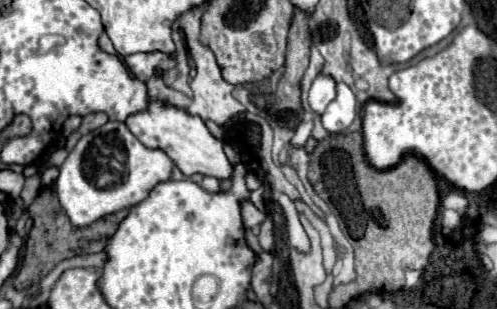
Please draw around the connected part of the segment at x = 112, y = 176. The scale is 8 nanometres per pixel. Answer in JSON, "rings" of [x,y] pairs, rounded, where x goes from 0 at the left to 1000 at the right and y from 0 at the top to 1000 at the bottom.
{"rings":[[[215,395],[211,408],[159,447],[131,524],[119,537],[111,583],[115,641],[143,725],[179,731],[191,712],[288,654],[312,595],[344,576],[348,524],[328,485],[292,479],[247,395]]]}

